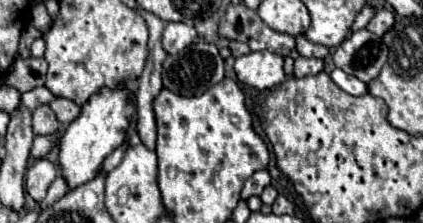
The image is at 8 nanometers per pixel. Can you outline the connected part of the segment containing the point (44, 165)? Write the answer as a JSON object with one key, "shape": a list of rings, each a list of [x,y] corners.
{"shape":[[[38,159],[34,163],[30,163],[28,171],[26,171],[26,191],[28,195],[40,203],[46,197],[48,187],[52,185],[52,181],[58,175],[58,167],[54,163],[50,163],[48,159]]]}

